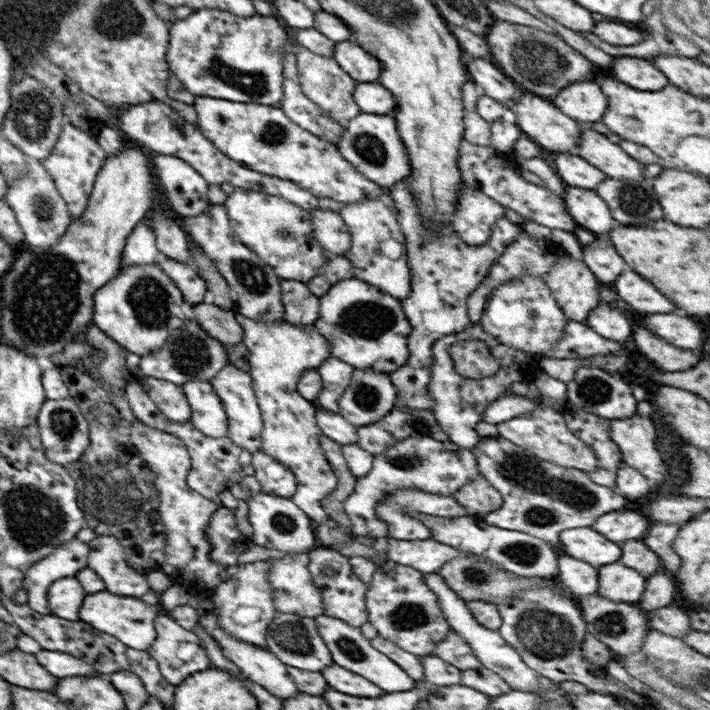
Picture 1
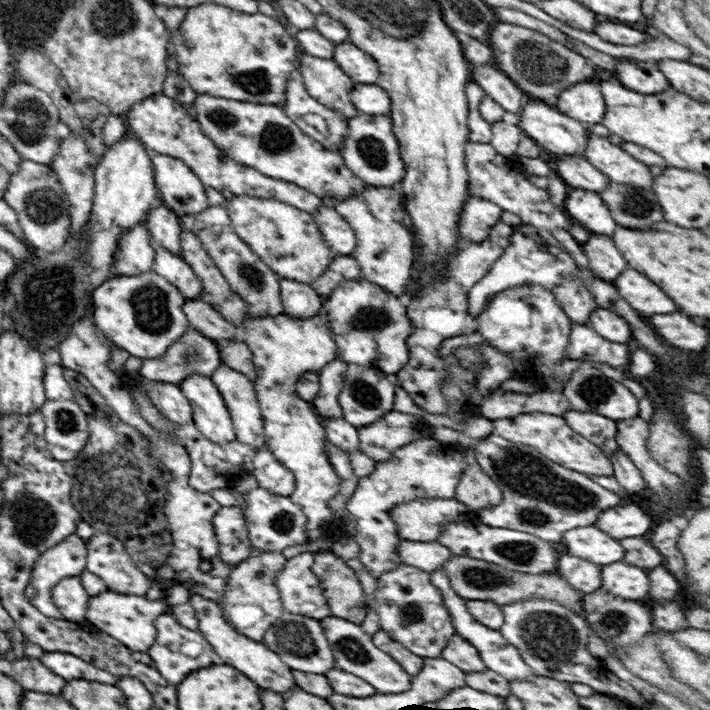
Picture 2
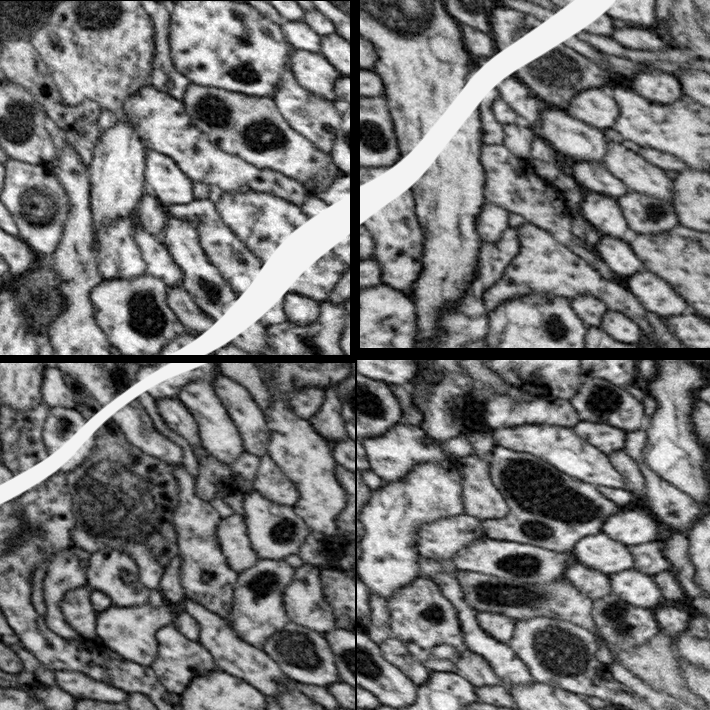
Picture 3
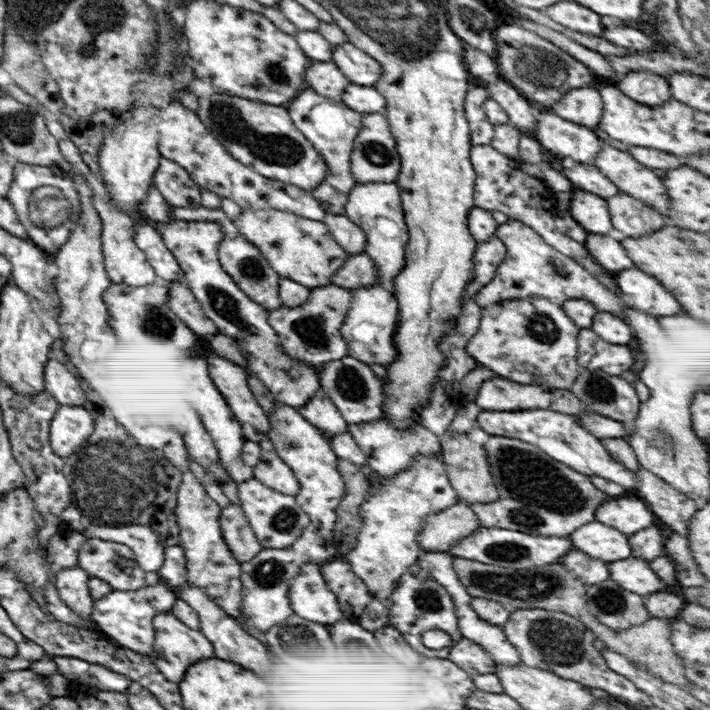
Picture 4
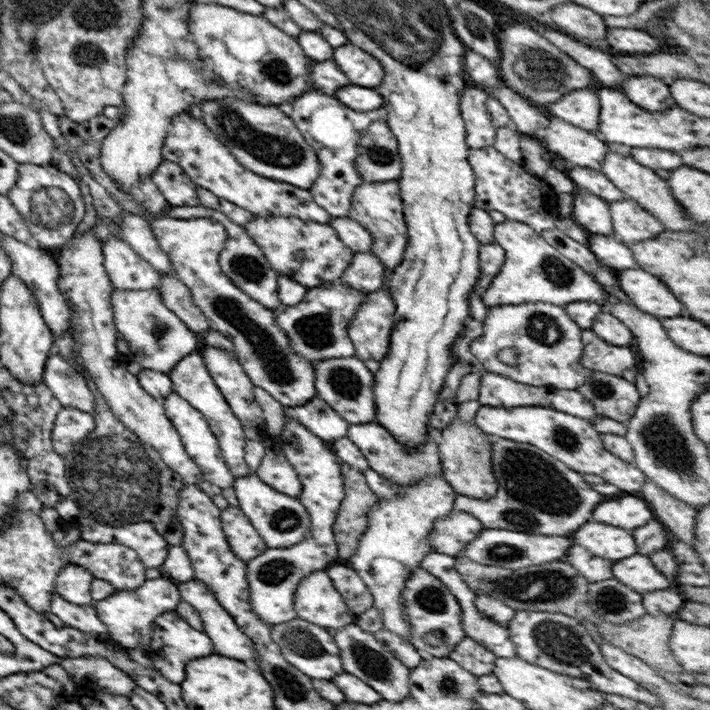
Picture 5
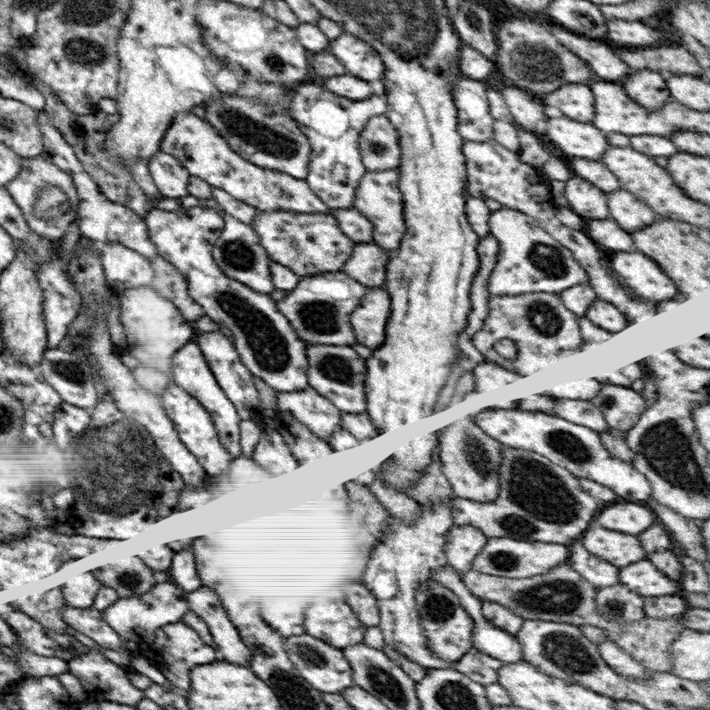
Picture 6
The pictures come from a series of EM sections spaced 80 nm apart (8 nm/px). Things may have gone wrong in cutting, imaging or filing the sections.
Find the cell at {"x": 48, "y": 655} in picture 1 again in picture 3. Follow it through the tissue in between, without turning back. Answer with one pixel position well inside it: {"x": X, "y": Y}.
{"x": 79, "y": 685}

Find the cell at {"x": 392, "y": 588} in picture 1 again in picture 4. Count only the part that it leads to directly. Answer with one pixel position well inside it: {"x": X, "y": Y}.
{"x": 419, "y": 604}

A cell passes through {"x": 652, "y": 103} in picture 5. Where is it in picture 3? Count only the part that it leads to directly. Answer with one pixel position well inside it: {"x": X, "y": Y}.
{"x": 661, "y": 88}

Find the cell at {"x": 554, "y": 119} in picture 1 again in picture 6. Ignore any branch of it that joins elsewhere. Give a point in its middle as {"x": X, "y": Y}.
{"x": 582, "y": 141}

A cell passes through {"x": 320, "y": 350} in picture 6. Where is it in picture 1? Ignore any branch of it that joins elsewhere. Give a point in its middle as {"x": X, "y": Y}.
{"x": 371, "y": 396}

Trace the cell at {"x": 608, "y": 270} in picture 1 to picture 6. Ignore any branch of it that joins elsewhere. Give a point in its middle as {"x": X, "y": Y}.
{"x": 609, "y": 234}

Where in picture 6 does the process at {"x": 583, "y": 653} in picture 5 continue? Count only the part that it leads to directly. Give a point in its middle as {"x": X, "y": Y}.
{"x": 559, "y": 649}

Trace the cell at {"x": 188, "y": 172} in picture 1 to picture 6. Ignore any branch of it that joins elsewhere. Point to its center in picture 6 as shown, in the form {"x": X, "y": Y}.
{"x": 172, "y": 180}

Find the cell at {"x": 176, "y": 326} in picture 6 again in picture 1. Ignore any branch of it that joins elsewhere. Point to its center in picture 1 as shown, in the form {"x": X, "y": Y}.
{"x": 137, "y": 309}

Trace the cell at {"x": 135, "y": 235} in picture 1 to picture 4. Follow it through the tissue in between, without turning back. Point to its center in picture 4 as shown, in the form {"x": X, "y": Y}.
{"x": 125, "y": 263}

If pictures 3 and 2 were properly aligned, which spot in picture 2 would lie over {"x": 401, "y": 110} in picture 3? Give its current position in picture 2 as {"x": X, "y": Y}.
{"x": 403, "y": 126}

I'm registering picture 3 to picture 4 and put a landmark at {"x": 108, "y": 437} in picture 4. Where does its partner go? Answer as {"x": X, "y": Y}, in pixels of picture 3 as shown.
{"x": 111, "y": 449}

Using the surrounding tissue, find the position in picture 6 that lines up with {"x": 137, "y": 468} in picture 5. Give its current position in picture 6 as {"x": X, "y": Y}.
{"x": 134, "y": 460}

